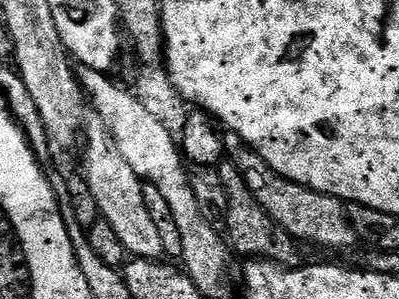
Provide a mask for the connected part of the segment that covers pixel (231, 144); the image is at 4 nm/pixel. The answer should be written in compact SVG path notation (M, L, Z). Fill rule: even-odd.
M225 130L223 137L224 154L244 174L244 180L248 182L250 193L254 193L254 201L258 201L258 205L262 205L262 209L266 209L266 213L270 213L270 217L274 217L274 221L278 221L278 225L282 225L282 229L286 229L286 233L290 233L301 244L313 243L316 247L329 247L332 251L348 251L352 246L357 246L358 238L348 220L347 206L341 200L335 199L333 195L318 193L306 185L298 185L294 181L282 177L282 173L270 169L270 165L266 165L266 161L262 161L258 152L238 133Z

